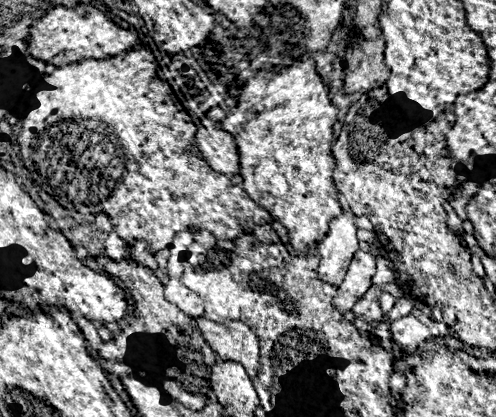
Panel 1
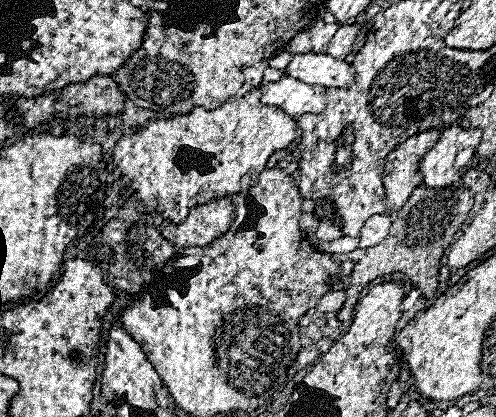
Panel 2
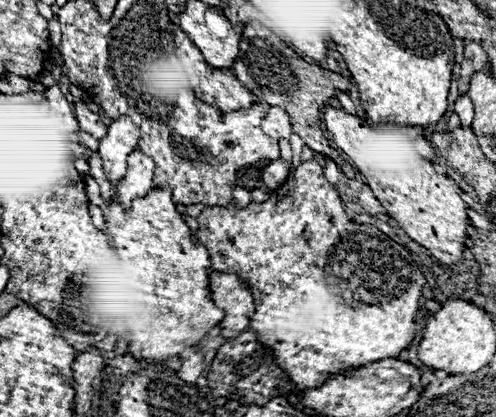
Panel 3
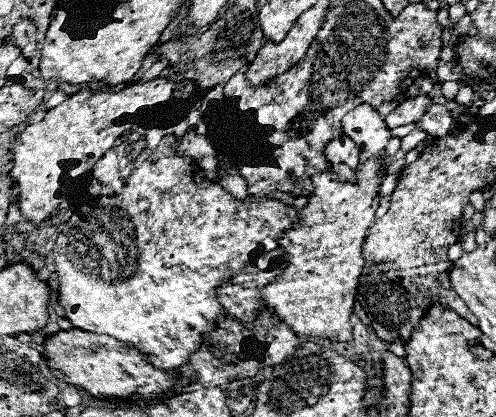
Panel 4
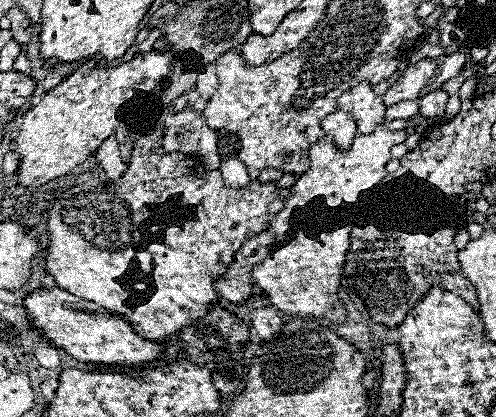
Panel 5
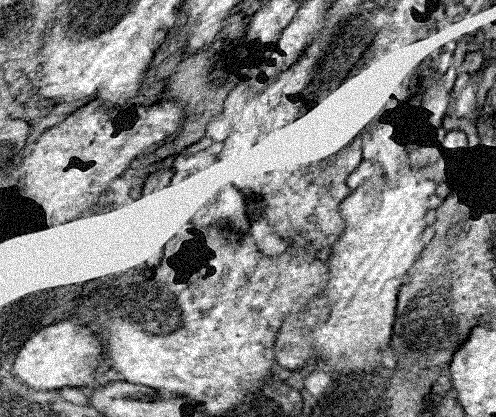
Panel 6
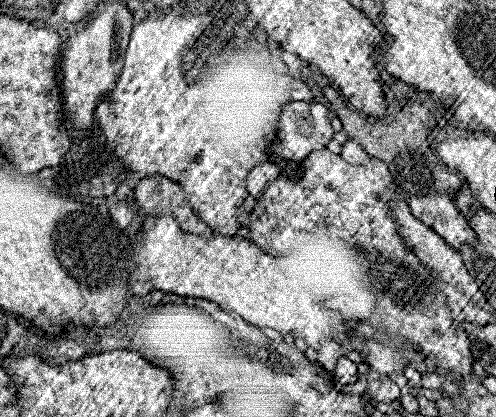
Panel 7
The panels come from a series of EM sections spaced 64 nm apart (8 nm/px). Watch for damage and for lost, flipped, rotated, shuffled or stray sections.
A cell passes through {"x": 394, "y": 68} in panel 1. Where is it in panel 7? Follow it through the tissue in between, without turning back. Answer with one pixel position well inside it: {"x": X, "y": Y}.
{"x": 75, "y": 414}

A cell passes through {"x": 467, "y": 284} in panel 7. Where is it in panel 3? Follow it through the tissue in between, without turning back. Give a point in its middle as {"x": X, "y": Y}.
{"x": 219, "y": 88}

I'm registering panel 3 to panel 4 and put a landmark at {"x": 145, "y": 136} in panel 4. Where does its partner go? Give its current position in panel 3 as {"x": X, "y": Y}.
{"x": 335, "y": 164}

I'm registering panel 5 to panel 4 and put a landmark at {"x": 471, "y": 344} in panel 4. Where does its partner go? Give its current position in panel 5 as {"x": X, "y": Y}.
{"x": 465, "y": 331}

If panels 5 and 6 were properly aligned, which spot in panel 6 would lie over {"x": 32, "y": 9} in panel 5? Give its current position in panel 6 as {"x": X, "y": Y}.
{"x": 26, "y": 60}

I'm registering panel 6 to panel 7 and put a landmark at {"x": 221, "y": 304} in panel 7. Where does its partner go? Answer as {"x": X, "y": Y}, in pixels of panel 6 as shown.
{"x": 403, "y": 281}

